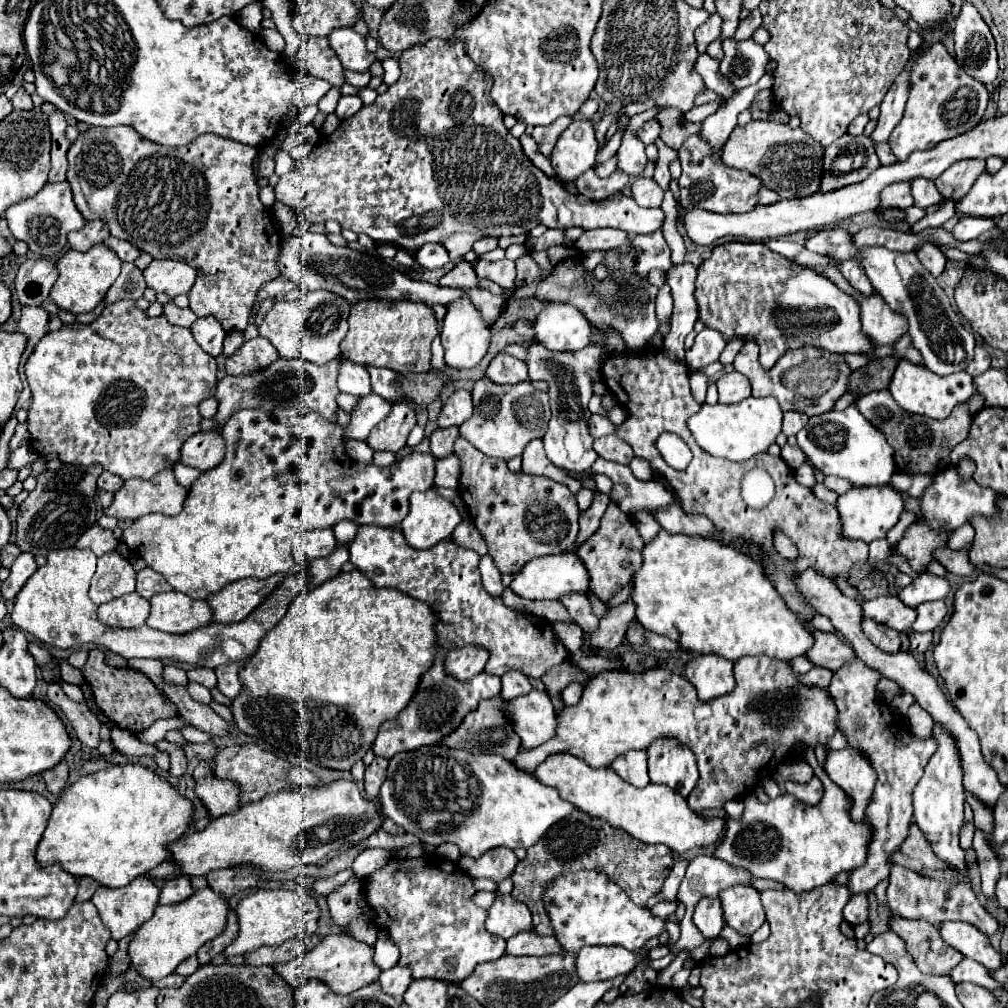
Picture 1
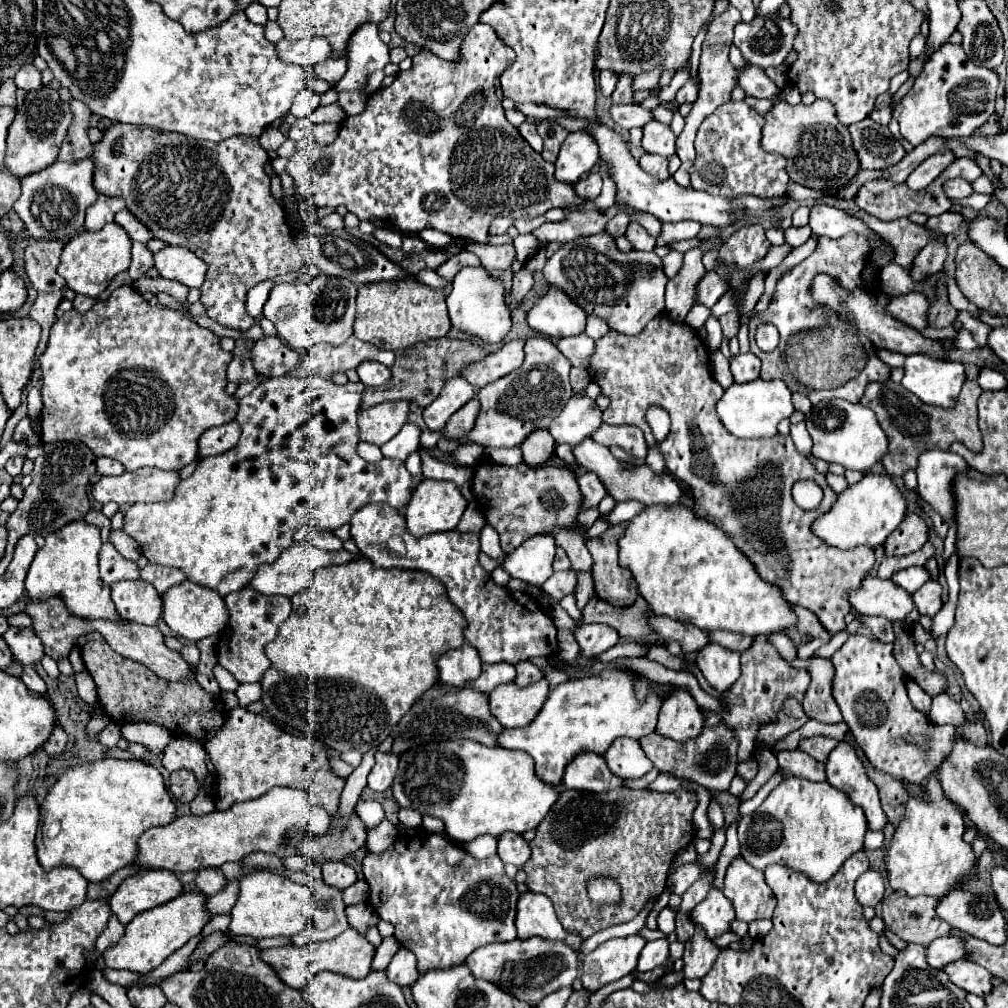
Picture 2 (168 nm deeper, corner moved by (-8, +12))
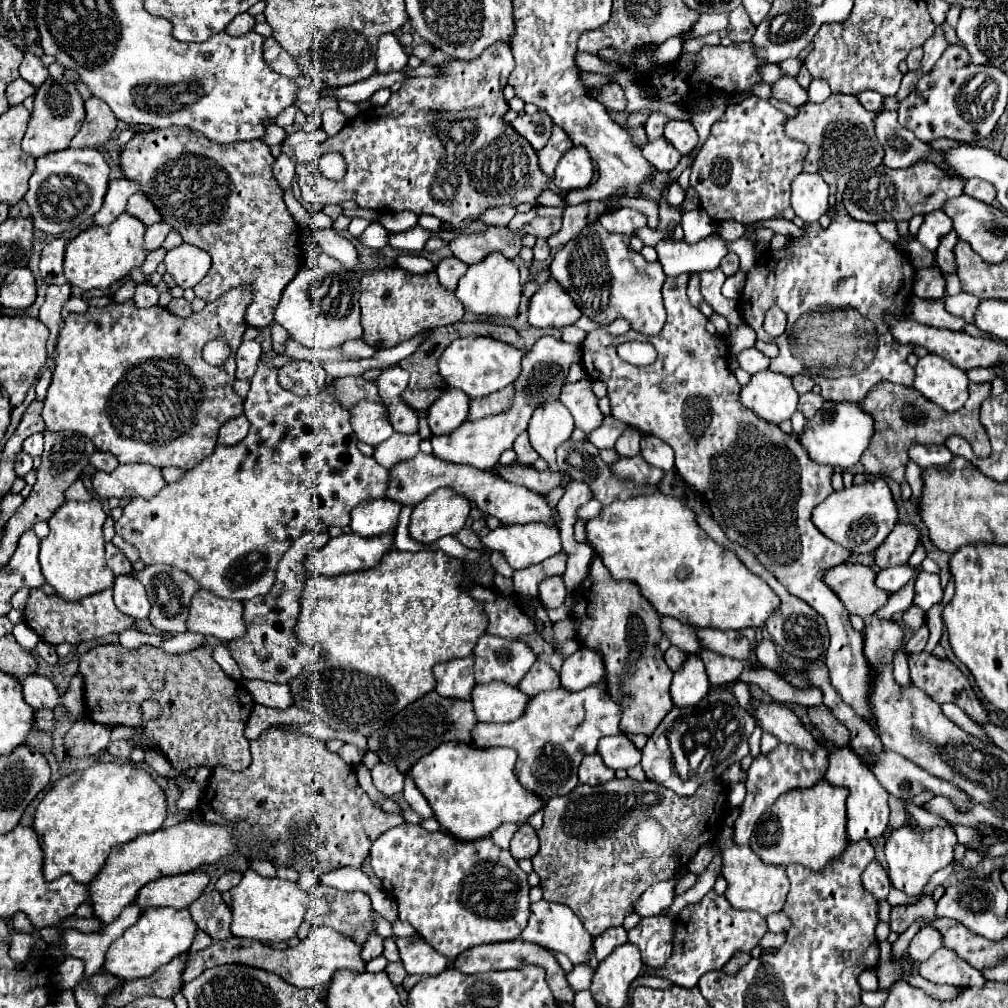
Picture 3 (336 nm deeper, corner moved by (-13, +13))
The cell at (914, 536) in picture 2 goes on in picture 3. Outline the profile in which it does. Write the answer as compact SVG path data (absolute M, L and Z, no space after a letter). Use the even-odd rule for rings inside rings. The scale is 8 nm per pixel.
M896 524L892 534L888 534L884 544L880 544L874 552L876 566L890 568L896 564L908 564L908 558L918 544L918 536L920 532L916 530L916 526Z

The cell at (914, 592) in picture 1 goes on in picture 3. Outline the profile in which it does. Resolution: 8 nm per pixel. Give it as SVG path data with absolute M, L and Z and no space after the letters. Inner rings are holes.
M908 564L880 570L876 574L876 586L886 590L888 594L892 594L892 592L898 592L912 578L912 574L914 574L914 570Z

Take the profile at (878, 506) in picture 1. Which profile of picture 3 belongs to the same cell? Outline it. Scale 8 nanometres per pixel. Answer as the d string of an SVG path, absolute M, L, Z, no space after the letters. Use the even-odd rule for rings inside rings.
M872 478L860 486L832 492L812 510L812 522L826 538L842 544L850 552L874 552L896 526L898 510L884 478Z

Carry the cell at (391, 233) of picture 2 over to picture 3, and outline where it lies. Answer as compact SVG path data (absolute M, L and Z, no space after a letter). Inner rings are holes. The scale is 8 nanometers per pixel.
M372 222L372 224L358 236L358 240L360 240L364 246L368 246L368 248L380 250L380 248L384 248L384 246L388 244L388 230L386 230L382 224Z

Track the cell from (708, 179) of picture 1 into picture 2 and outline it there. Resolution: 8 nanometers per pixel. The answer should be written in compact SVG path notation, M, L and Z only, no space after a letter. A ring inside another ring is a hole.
M725 103L713 115L709 115L695 139L697 159L691 167L691 187L707 191L711 195L735 197L735 195L757 195L757 197L779 197L785 195L789 177L785 173L785 159L781 155L765 153L759 147L763 127L763 115L753 111L747 103Z

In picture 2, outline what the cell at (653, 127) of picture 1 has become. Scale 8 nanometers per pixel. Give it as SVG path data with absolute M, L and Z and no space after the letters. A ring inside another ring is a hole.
M613 105L611 117L619 127L623 127L627 131L633 127L643 127L649 121L653 121L651 109L645 109L641 105Z

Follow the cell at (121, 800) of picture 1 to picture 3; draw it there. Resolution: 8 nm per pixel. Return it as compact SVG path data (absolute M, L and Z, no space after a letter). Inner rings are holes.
M94 764L60 778L36 808L32 828L44 852L42 874L52 882L70 874L76 882L90 882L104 866L112 846L126 844L140 834L156 832L166 818L166 796L150 774L132 764Z

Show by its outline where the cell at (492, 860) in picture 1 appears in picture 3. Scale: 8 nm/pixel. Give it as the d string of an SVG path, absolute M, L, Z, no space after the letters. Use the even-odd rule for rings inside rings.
M528 824L520 826L518 832L514 834L512 842L510 842L510 852L516 860L524 860L524 858L532 858L538 852L538 836L536 830L530 828Z

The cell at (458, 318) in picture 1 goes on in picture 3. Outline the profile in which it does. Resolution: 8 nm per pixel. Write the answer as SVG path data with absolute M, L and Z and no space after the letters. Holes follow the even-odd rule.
M488 254L488 258L484 258L484 262L472 264L468 268L464 278L458 282L456 296L460 298L464 308L474 314L512 318L518 312L518 304L520 304L520 296L522 296L518 266L512 260L504 258L502 254Z

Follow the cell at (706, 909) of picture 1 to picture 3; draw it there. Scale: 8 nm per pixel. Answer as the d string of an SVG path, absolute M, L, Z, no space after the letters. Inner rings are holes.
M714 890L708 892L698 904L686 906L680 912L680 922L684 928L676 928L674 922L674 936L672 936L672 956L668 962L660 968L652 968L646 972L648 976L660 976L668 978L670 982L678 986L692 988L698 984L702 974L710 970L722 970L724 964L736 954L736 952L750 952L758 946L762 936L768 932L768 924L760 914L748 910L736 910L730 906L730 902L724 896L718 896Z

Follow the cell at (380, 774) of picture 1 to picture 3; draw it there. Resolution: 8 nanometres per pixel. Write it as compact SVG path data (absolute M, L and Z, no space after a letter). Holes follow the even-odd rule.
M380 762L372 768L372 780L374 780L374 788L378 792L382 792L384 796L394 796L394 794L402 792L404 774L396 766Z

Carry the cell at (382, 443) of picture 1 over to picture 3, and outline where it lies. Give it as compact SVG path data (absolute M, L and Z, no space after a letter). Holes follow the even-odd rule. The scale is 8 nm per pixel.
M358 402L348 412L360 442L378 446L394 434L394 428L388 424L388 412L380 402Z

